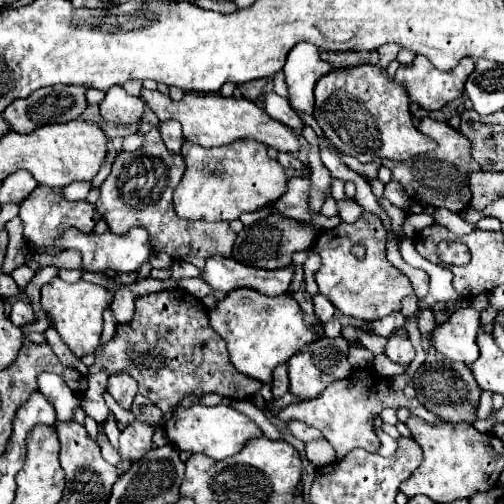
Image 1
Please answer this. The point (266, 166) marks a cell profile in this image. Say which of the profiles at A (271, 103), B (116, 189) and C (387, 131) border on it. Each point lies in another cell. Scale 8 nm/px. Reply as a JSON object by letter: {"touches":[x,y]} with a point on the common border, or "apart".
{"A":"apart","B":{"touches":[173,205]},"C":"apart"}

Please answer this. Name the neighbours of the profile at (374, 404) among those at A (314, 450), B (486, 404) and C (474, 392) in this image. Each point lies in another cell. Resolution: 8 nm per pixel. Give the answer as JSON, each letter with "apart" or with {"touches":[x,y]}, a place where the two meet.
{"A":{"touches":[332,446]},"B":"apart","C":{"touches":[423,404]}}

